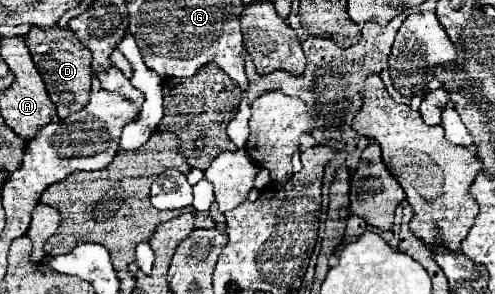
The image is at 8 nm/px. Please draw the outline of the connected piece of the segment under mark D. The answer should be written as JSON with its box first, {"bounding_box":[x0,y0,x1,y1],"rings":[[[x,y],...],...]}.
{"bounding_box":[26,26,92,118],"rings":[[[32,26],[26,36],[26,46],[32,54],[32,60],[46,84],[50,100],[58,108],[58,116],[66,118],[72,112],[84,108],[90,100],[90,82],[92,82],[92,56],[90,50],[74,36],[74,32],[64,28],[38,28]]]}

